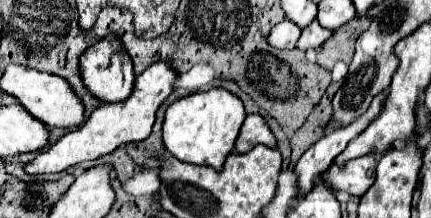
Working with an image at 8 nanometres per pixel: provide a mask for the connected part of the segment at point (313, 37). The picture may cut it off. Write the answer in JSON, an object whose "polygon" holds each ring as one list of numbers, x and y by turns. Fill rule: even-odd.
{"polygon":[[313,20,307,28,303,28,301,38,297,40,297,48,299,50,309,50,309,48,319,48,327,42,327,38,331,38,333,32,327,32,325,28,319,26,317,20]]}

